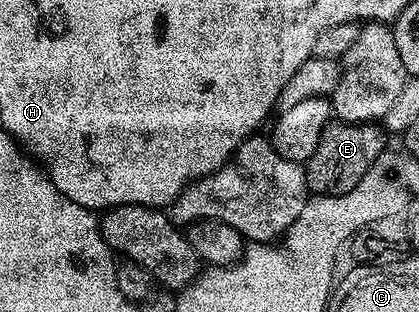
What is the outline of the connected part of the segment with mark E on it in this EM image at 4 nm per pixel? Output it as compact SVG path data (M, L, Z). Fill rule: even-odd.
M331 123L326 131L322 133L322 141L320 142L320 146L316 148L316 154L312 154L312 158L305 161L304 167L306 170L307 189L316 196L339 196L340 194L348 194L358 185L360 178L364 178L364 174L372 166L372 162L376 162L376 158L380 158L380 154L387 151L388 144L386 144L386 140L388 140L387 133L377 123Z

